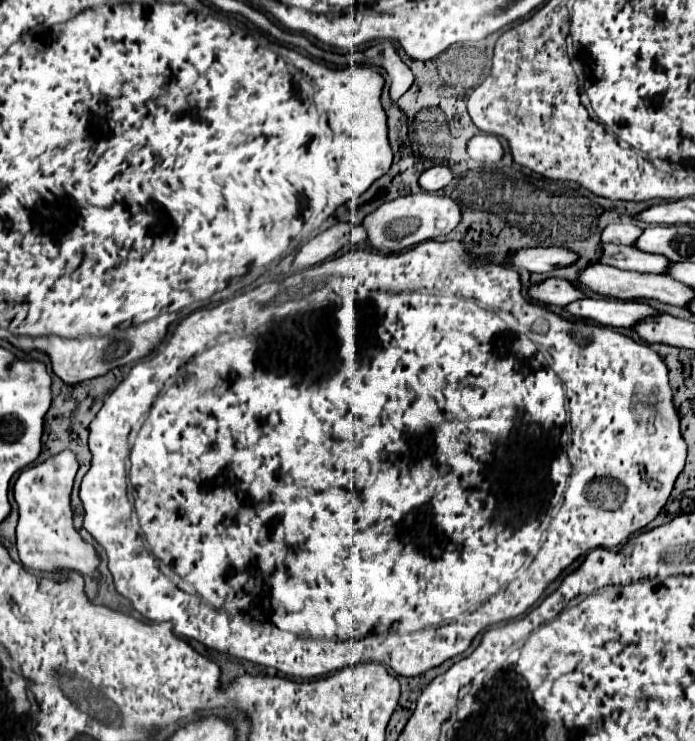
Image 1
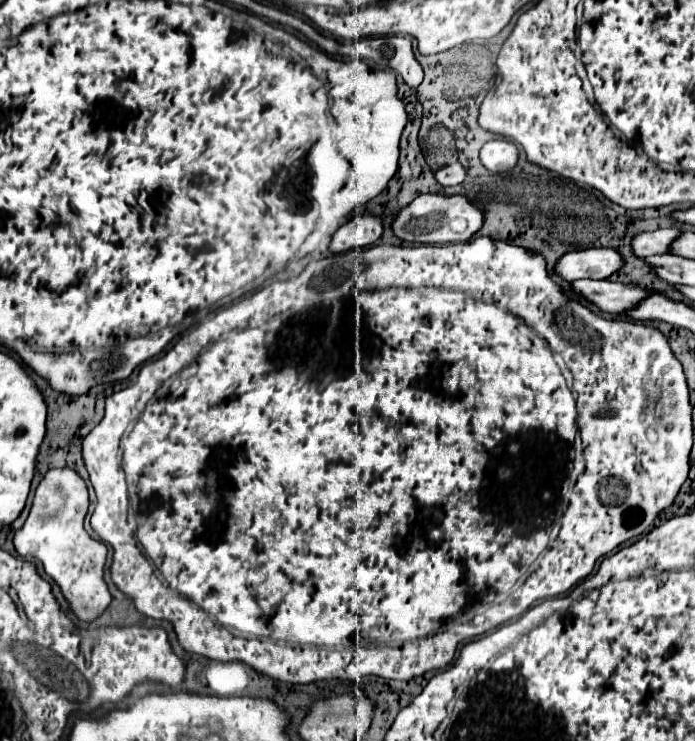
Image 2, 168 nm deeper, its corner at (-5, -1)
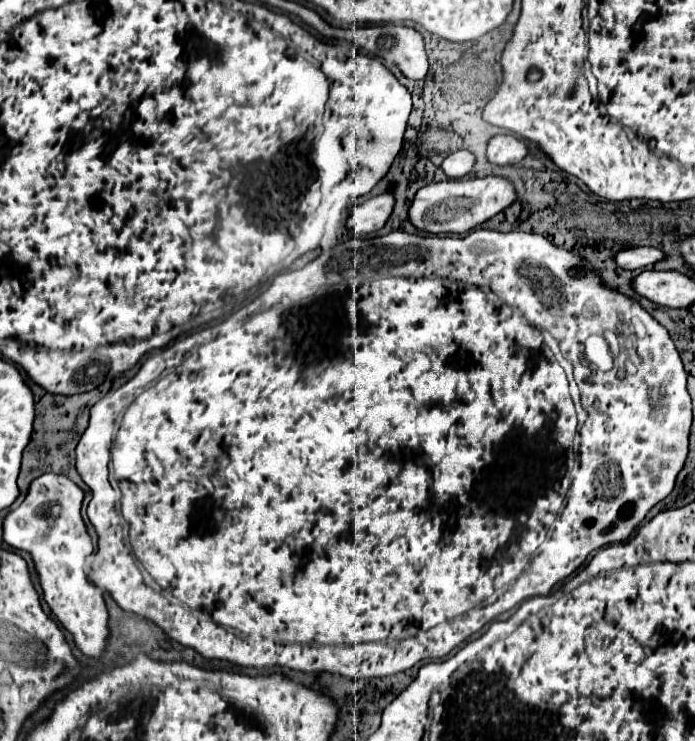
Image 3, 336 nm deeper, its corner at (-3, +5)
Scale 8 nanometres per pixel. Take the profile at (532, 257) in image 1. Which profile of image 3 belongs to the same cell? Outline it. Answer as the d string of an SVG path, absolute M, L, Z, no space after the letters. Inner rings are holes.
M631 247L631 249L623 249L617 253L615 261L621 269L643 269L647 265L655 265L659 261L667 259L667 255L661 249L653 249L653 247Z

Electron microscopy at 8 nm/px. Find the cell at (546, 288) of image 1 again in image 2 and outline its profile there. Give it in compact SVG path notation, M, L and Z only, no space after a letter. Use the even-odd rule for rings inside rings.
M577 279L571 281L573 293L581 295L587 303L593 303L603 313L621 313L635 307L639 299L649 297L651 293L635 285L619 285L613 281L599 279Z

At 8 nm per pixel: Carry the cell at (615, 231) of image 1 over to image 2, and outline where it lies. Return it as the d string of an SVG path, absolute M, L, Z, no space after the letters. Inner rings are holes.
M657 229L657 231L643 231L637 233L631 241L631 249L635 257L649 257L657 253L667 253L667 243L679 235L679 229Z

